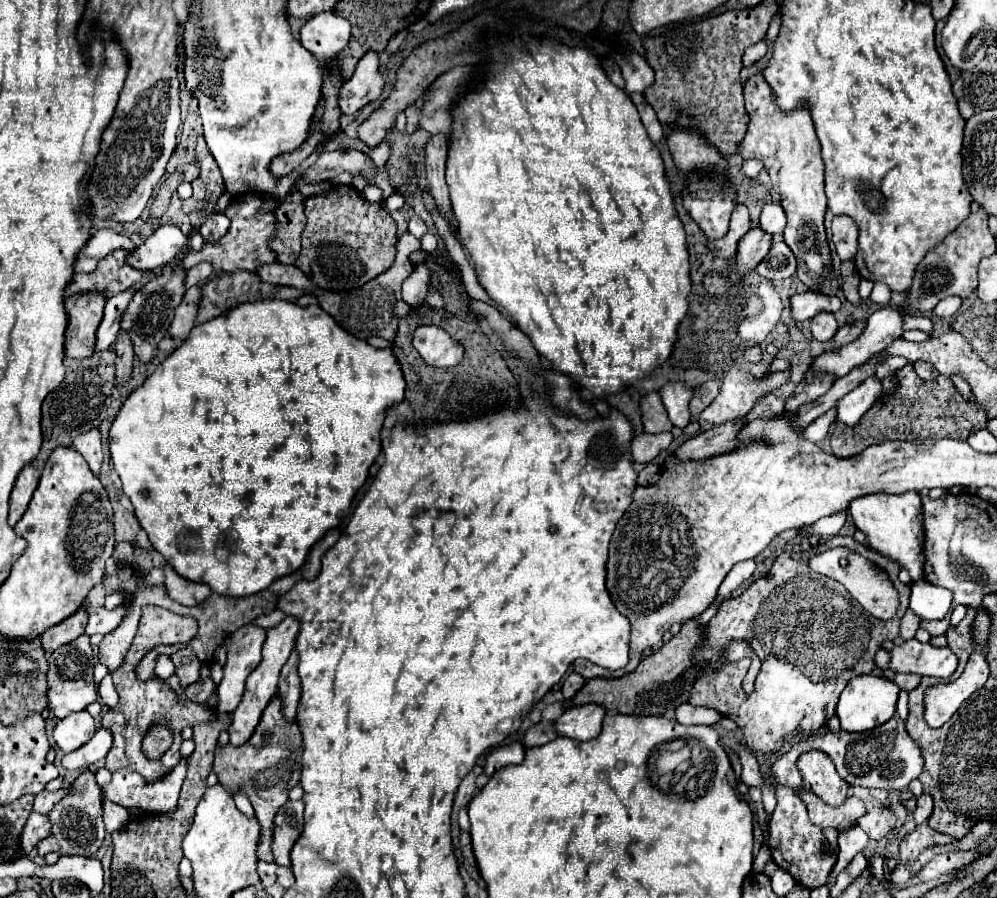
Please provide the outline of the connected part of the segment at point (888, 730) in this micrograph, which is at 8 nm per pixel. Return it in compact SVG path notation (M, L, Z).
M899 716L891 718L891 722L885 722L883 726L875 728L875 730L863 732L863 734L851 734L845 730L839 730L839 732L825 730L821 734L801 738L801 740L797 740L797 744L799 744L799 750L803 750L803 752L807 752L807 750L831 752L831 756L835 756L837 772L851 772L851 786L903 790L923 770L923 758L919 754L919 746L915 746L915 742L911 742L909 734L905 732L905 722Z

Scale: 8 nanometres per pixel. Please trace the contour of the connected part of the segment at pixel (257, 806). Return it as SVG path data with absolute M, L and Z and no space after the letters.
M275 694L267 708L263 710L261 722L247 744L243 746L219 746L215 750L213 772L219 782L225 784L233 794L243 790L255 810L255 818L261 824L259 840L259 860L271 862L271 842L273 842L273 818L277 810L289 800L289 790L299 782L301 776L301 744L303 734L297 720L289 722L281 712L281 698Z

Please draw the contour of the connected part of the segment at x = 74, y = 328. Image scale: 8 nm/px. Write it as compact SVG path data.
M79 292L65 300L69 324L65 332L65 356L89 358L95 352L95 332L103 318L107 298L103 292Z

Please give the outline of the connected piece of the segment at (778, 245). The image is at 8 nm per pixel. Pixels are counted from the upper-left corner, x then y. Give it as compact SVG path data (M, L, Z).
M779 240L771 246L771 250L763 258L763 262L755 268L755 272L767 280L781 280L781 278L791 278L795 274L795 268L797 268L795 256L785 246L785 242Z

